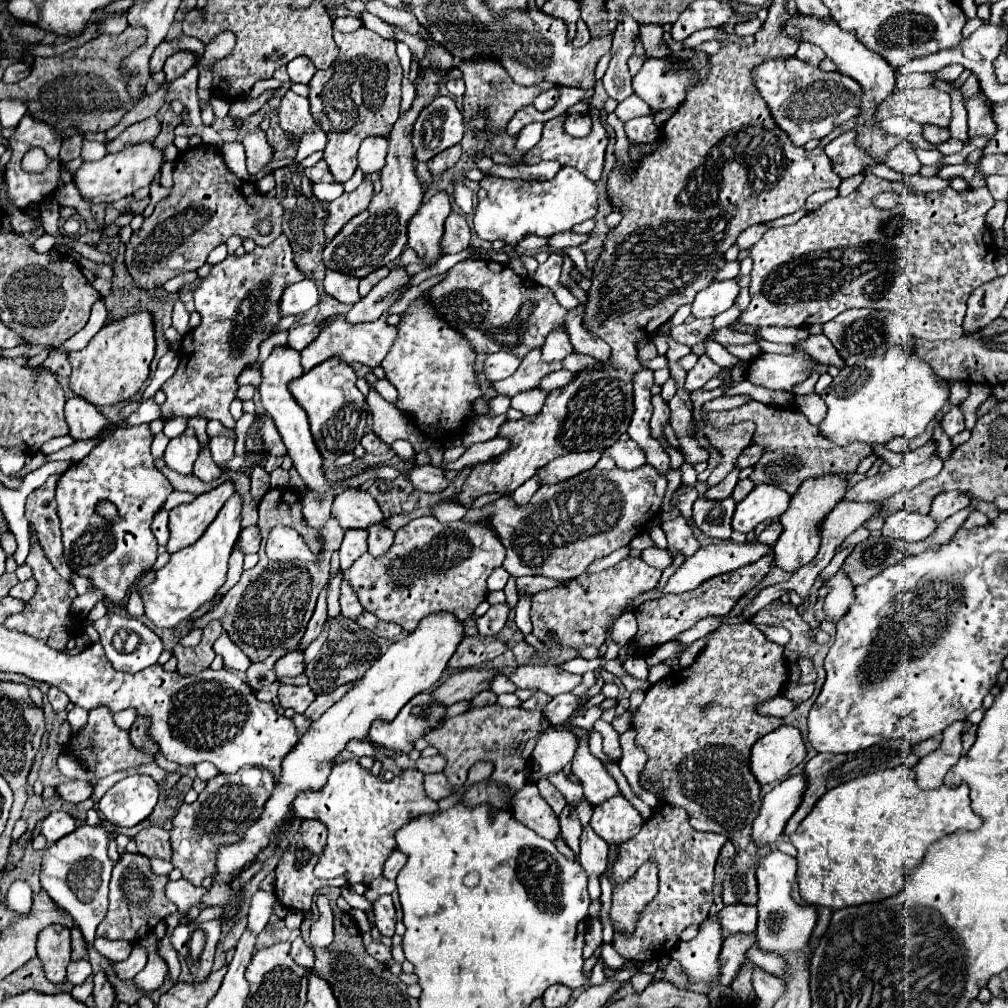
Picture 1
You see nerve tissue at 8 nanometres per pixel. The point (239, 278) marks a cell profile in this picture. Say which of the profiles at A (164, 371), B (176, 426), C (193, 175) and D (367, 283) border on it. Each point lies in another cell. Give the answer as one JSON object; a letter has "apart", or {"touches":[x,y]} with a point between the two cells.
{"A":{"touches":[173,373]},"B":{"touches":[176,417]},"C":{"touches":[269,243]},"D":"apart"}

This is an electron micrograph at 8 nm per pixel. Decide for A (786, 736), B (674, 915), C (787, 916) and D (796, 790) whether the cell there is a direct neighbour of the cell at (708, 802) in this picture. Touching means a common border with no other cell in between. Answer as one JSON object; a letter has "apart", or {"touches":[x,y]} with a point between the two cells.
{"A":{"touches":[750,755]},"B":{"touches":[691,825]},"C":{"touches":[755,875]},"D":{"touches":[752,826]}}

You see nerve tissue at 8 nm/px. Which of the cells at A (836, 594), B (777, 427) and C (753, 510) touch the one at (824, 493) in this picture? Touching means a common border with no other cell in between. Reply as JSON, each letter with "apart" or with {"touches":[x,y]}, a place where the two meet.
{"A":"apart","B":{"touches":[817,477]},"C":{"touches":[787,507]}}

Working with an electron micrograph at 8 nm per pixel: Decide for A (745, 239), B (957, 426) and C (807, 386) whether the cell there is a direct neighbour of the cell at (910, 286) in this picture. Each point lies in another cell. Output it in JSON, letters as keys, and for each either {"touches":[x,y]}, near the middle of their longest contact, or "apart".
{"A":{"touches":[759,239]},"B":"apart","C":"apart"}

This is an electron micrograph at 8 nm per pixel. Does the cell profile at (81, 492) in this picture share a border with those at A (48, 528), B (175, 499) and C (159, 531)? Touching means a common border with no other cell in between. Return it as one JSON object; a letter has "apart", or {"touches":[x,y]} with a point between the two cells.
{"A":{"touches":[60,528]},"B":{"touches":[166,497]},"C":{"touches":[151,529]}}

